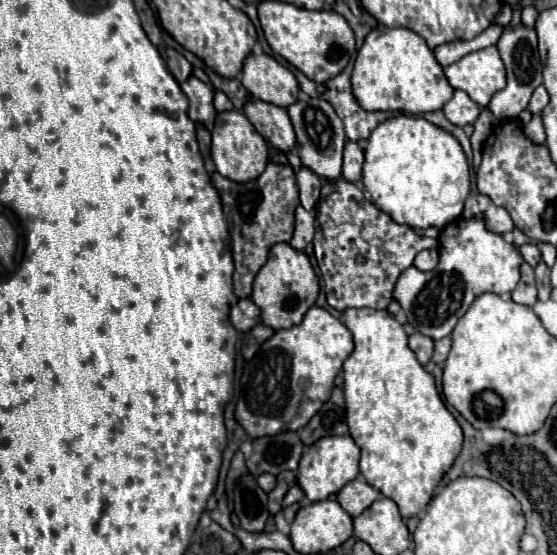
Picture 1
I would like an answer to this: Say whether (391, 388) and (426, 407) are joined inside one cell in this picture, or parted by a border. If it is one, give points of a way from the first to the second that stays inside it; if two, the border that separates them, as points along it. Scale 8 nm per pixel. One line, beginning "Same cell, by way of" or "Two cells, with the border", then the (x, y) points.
Same cell, by way of (401, 405), (421, 402)

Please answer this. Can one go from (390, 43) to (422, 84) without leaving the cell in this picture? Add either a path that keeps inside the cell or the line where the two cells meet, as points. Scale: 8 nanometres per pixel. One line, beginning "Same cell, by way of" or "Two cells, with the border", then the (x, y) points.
Same cell, by way of (397, 49), (415, 70)

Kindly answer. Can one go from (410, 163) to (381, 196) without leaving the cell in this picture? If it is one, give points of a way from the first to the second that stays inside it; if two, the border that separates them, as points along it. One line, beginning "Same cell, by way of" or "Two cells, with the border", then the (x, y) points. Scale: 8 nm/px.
Same cell, by way of (406, 171), (402, 180), (392, 199)

